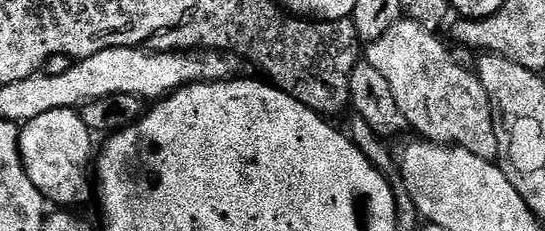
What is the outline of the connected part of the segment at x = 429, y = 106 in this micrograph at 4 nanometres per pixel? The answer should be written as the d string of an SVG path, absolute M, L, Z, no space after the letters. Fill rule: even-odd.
M399 20L396 24L392 24L392 28L388 28L388 32L384 32L375 42L369 43L364 50L364 61L372 64L372 68L377 68L384 80L388 80L388 84L392 87L392 96L396 96L396 104L400 108L400 112L406 118L407 127L412 131L415 130L415 135L421 136L427 142L441 142L443 146L462 146L468 152L472 152L481 158L493 159L495 157L498 145L496 144L496 136L494 135L494 125L492 124L492 108L488 100L488 92L484 92L484 88L480 84L477 73L475 71L461 71L460 67L455 65L450 55L451 47L445 45L438 39L439 35L432 30L426 30L420 24L409 20Z

